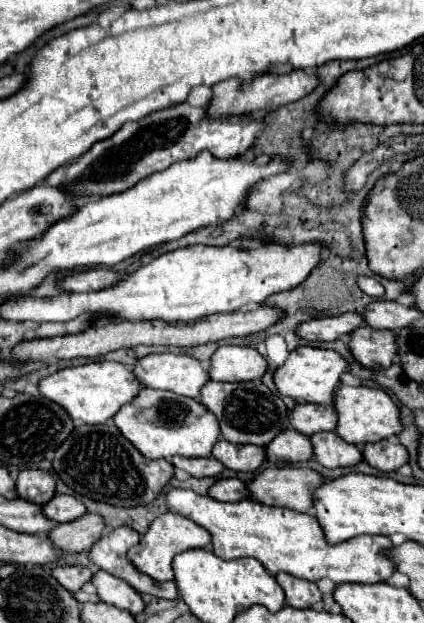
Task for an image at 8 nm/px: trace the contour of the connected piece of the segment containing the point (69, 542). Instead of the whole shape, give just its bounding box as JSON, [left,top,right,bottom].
[48,513,104,553]

